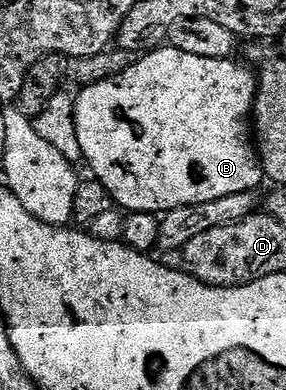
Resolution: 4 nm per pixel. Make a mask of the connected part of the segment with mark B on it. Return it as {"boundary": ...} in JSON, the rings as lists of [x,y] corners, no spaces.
{"boundary":[[[173,47],[151,49],[120,75],[85,86],[77,94],[74,118],[82,161],[90,164],[93,180],[104,183],[115,206],[131,213],[165,215],[176,207],[212,203],[212,199],[259,188],[264,174],[252,140],[256,77],[245,64],[236,62],[200,59]]]}

